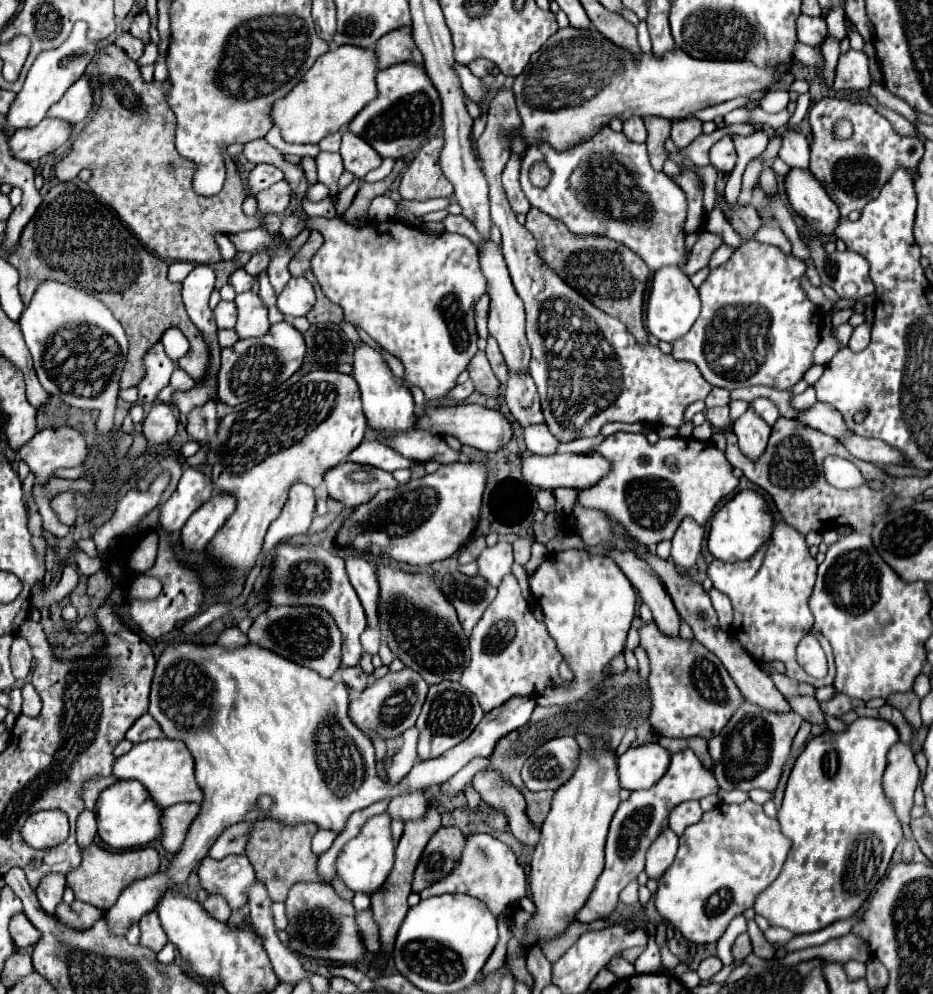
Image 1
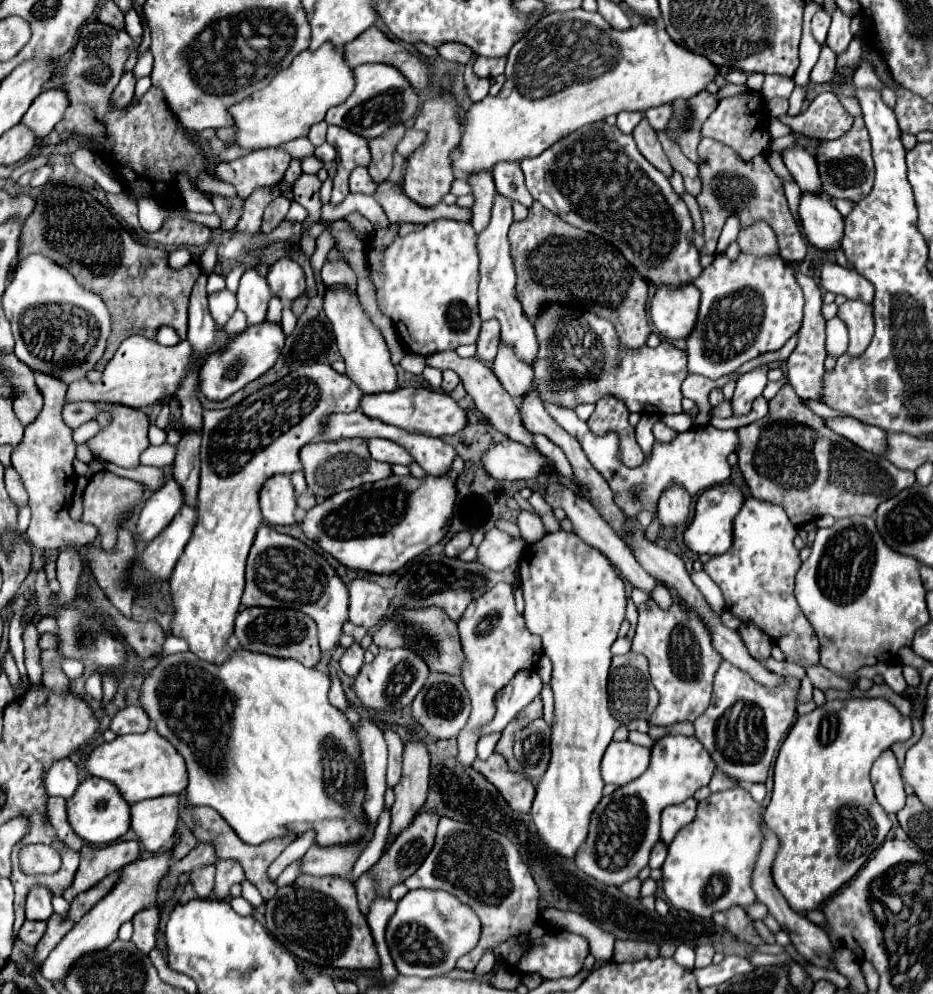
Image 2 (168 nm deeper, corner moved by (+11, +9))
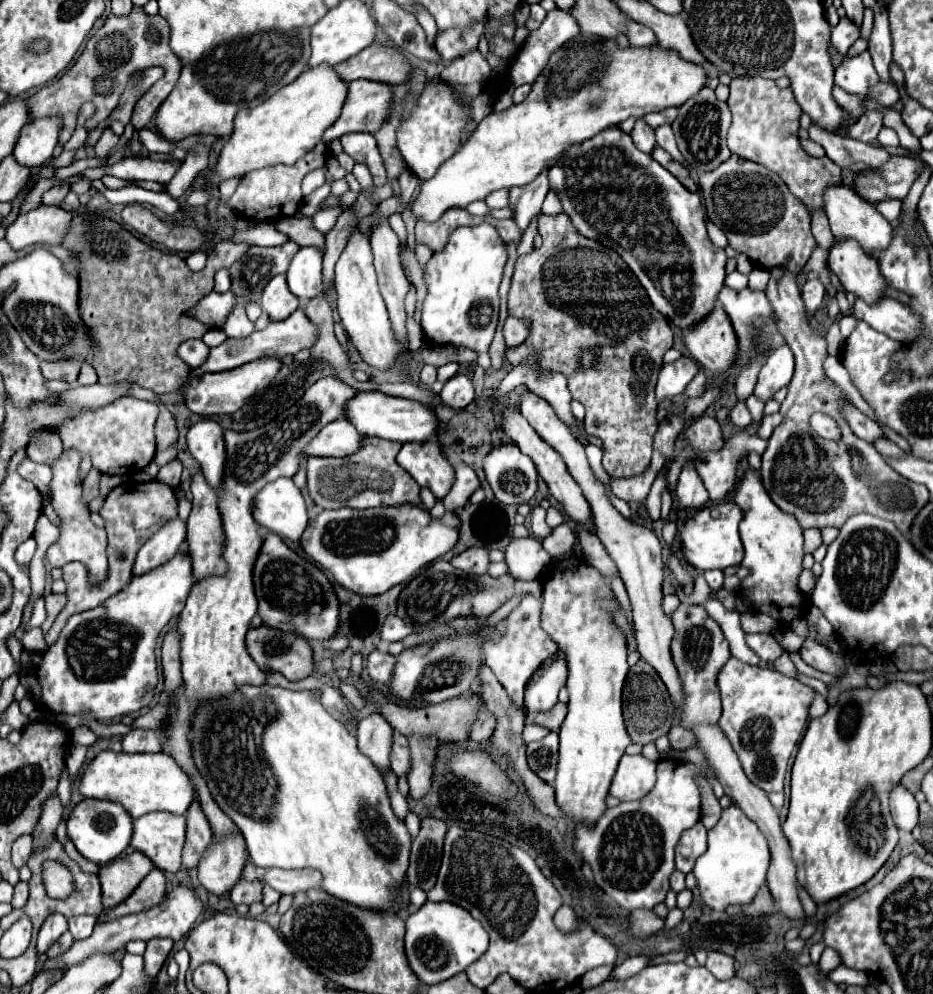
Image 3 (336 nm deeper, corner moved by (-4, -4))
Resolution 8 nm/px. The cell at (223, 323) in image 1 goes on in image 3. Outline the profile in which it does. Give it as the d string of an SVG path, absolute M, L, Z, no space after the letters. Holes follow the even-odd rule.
M234 305L222 331L228 335L228 337L248 337L252 331L254 331L254 323L246 317L246 311L242 305Z

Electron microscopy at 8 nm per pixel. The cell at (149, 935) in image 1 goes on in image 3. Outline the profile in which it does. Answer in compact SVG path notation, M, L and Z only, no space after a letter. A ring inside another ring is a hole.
M150 939L148 941L146 953L144 953L144 963L146 963L146 973L150 977L158 975L158 971L162 969L172 945L174 945L174 941L168 941L168 939Z

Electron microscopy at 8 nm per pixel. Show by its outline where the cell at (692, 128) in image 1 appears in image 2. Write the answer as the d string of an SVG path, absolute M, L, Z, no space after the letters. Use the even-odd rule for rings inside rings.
M663 104L663 106L657 106L657 108L645 110L645 118L649 120L649 124L651 124L655 130L663 130L663 128L667 126L669 116L671 116L671 106L669 106L669 104Z

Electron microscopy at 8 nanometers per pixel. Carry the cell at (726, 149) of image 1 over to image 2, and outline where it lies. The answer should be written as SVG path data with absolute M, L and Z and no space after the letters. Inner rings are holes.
M703 138L699 144L697 164L699 164L699 178L701 178L701 192L697 196L697 202L705 222L705 248L701 250L701 254L715 254L715 246L725 220L729 216L737 216L741 222L741 228L747 228L749 224L755 224L757 220L767 222L777 234L779 248L781 248L779 256L783 260L801 262L805 258L807 246L799 232L797 222L793 220L787 208L783 182L771 170L765 156L755 156L755 160L745 162L737 152L733 152L733 148L711 138Z

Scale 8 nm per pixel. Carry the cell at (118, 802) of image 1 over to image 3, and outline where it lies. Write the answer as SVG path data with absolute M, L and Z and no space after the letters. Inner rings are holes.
M82 799L70 813L68 821L68 837L74 841L76 849L90 861L104 865L116 857L120 857L132 839L134 821L130 813L114 801L102 801L102 799Z

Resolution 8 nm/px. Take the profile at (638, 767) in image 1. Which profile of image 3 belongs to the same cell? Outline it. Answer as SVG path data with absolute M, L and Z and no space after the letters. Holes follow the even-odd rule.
M624 755L614 775L610 795L620 801L642 799L656 783L656 763L644 755Z

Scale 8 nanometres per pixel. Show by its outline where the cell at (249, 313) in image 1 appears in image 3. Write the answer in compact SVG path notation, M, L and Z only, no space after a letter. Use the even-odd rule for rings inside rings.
M276 275L262 291L260 297L262 311L270 317L270 321L284 321L290 313L298 309L298 299L292 297L286 285L284 275Z

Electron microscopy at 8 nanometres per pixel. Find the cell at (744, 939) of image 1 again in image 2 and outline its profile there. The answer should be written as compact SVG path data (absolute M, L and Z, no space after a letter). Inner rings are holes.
M733 906L733 908L725 910L725 912L715 912L713 920L717 924L725 926L741 942L749 942L749 944L755 944L755 946L763 944L761 936L757 934L757 930L753 926L753 920L749 918L745 908L741 908L741 906Z

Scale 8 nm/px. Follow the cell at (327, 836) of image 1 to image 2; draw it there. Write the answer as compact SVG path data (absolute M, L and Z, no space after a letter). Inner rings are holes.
M305 832L303 836L299 836L297 840L293 840L283 852L281 856L267 868L267 878L269 880L277 880L277 876L291 864L295 862L299 856L303 856L311 846L313 846L313 832Z

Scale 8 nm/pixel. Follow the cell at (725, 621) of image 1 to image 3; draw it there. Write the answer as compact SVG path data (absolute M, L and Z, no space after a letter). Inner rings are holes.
M706 571L704 577L706 577L706 581L708 581L708 585L710 585L712 591L722 589L722 585L724 585L724 575L722 575L722 571Z

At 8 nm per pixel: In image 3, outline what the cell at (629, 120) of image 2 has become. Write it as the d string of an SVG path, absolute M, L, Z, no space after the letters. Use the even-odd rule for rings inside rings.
M642 119L636 121L630 137L632 137L634 145L640 151L644 151L644 153L650 153L654 149L654 145L656 145L656 133L654 133L654 129L646 121L642 121Z

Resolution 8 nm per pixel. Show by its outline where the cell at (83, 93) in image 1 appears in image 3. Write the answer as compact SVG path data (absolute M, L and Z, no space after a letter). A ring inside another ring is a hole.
M60 115L32 119L32 123L22 129L12 155L18 163L28 167L40 167L48 163L58 145L58 135L62 127L64 121Z

